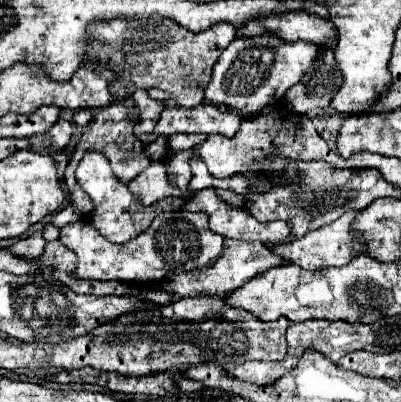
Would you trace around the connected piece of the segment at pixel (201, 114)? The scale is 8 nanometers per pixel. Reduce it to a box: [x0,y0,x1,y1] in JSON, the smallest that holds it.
[143,104,239,142]

